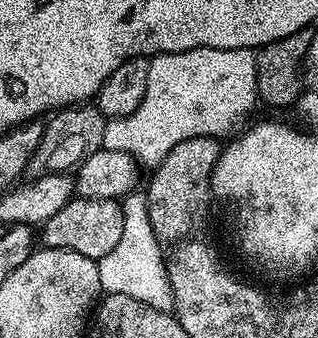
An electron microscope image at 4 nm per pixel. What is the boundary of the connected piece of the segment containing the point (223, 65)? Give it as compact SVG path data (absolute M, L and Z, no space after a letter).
M201 47L150 59L148 87L140 107L130 116L110 119L104 129L105 150L126 152L148 167L166 156L171 147L196 137L223 137L259 102L256 89L257 54L249 47Z

